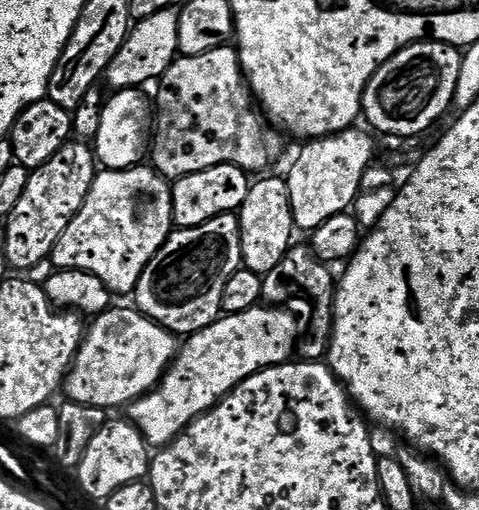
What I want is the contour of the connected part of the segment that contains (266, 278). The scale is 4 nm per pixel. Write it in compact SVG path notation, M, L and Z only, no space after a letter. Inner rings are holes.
M293 245L286 257L278 261L275 269L270 269L262 278L263 302L268 305L288 305L291 299L305 299L312 306L312 316L308 319L308 332L298 339L298 355L304 361L320 361L328 354L334 329L334 309L336 303L337 276L332 276L333 268L316 258L307 246Z

